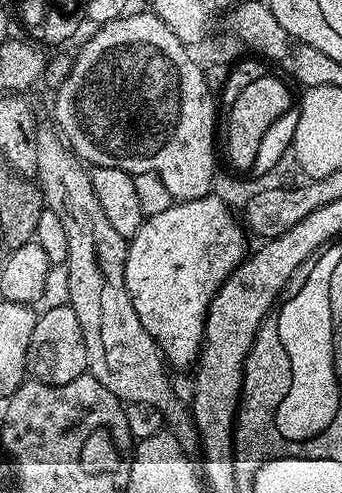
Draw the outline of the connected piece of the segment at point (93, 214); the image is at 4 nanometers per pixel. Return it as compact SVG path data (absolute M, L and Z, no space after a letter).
M37 105L36 135L38 136L38 168L34 178L38 183L43 205L58 220L62 220L62 228L66 228L66 256L68 275L70 276L69 303L78 316L78 324L82 324L82 340L86 340L87 373L102 384L102 388L110 388L114 396L125 404L137 402L140 406L149 406L157 410L169 422L170 432L178 440L178 444L185 454L192 456L197 453L200 437L196 435L196 425L192 419L192 412L187 401L184 402L176 395L168 374L164 371L166 359L160 353L160 345L142 328L142 320L138 320L138 312L134 312L134 304L130 292L126 288L126 256L128 255L129 239L118 236L114 224L102 212L102 204L98 204L98 196L94 196L94 184L89 167L76 157L72 147L64 141L59 129L50 117L50 110Z

